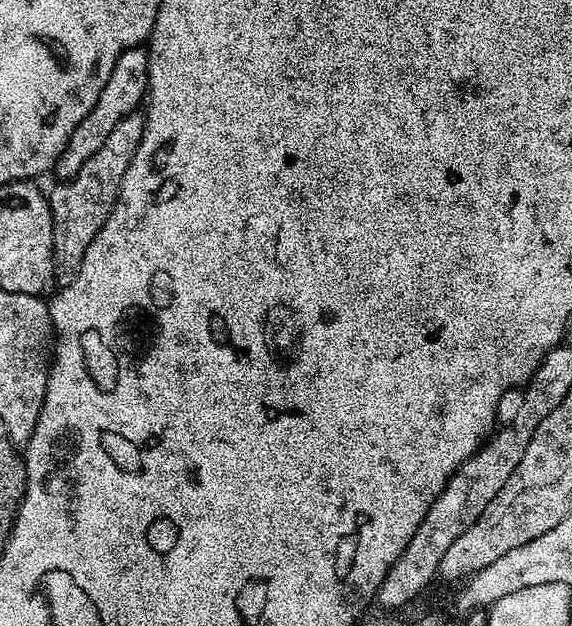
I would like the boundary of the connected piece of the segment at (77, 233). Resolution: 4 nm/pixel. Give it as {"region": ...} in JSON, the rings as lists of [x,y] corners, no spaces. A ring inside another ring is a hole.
{"region":[[[133,112],[120,122],[120,126],[116,126],[116,130],[112,130],[112,134],[108,134],[104,146],[100,146],[100,150],[96,150],[96,154],[92,154],[92,158],[84,162],[76,178],[55,183],[55,188],[49,189],[48,199],[54,227],[54,283],[58,288],[68,286],[74,281],[76,274],[80,274],[80,262],[84,262],[84,254],[88,246],[92,246],[96,234],[100,234],[104,222],[108,222],[108,214],[112,214],[114,204],[118,201],[120,182],[124,182],[124,174],[128,174],[128,166],[132,158],[136,158],[136,149],[140,146],[140,138],[145,125],[143,113]]]}

